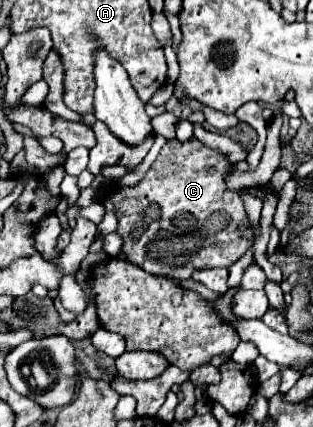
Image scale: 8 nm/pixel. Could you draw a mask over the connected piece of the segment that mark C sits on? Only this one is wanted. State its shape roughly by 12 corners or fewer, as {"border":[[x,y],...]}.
{"border":[[198,139],[166,141],[114,187],[124,257],[190,279],[230,267],[254,231]]}

